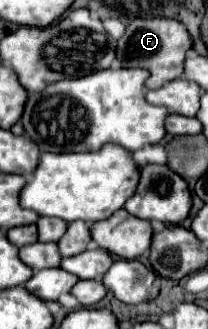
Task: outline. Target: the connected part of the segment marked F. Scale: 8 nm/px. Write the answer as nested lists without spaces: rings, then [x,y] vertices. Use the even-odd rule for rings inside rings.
[[[154,17],[154,19],[134,19],[124,37],[118,41],[118,61],[130,67],[140,67],[150,71],[148,89],[160,89],[168,81],[178,79],[184,73],[184,57],[192,47],[192,37],[186,27],[176,19]]]

